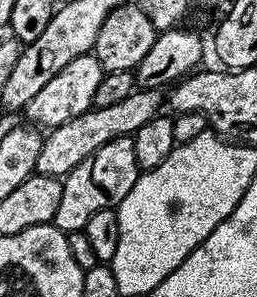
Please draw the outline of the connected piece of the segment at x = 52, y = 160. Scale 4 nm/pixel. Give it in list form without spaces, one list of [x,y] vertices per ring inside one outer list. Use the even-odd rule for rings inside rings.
[[[134,88],[127,99],[120,103],[114,103],[111,107],[90,107],[83,115],[75,115],[75,119],[67,119],[62,125],[52,126],[44,134],[39,147],[39,159],[37,160],[37,173],[43,177],[56,177],[64,179],[83,159],[87,159],[103,143],[111,143],[116,137],[132,137],[147,119],[158,116],[163,109],[163,93],[160,89]]]

